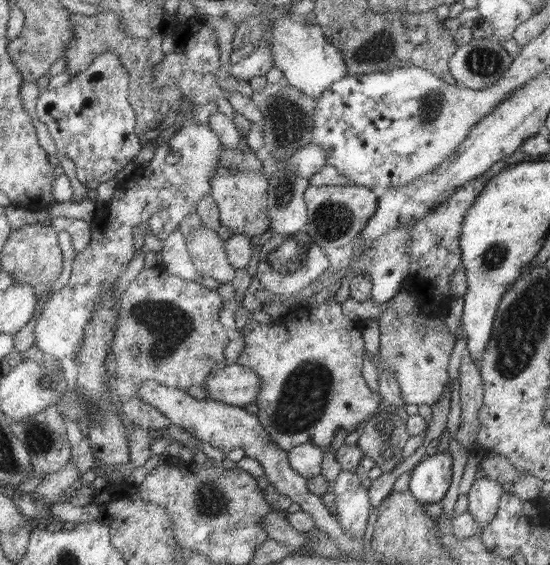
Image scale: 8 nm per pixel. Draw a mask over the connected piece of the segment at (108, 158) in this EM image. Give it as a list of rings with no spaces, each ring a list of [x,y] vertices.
[[[112,52],[102,53],[92,65],[67,84],[42,90],[36,112],[46,125],[56,148],[73,161],[77,179],[87,188],[96,189],[113,179],[129,161],[134,161],[143,146],[135,134],[135,110],[128,101],[131,81]]]

